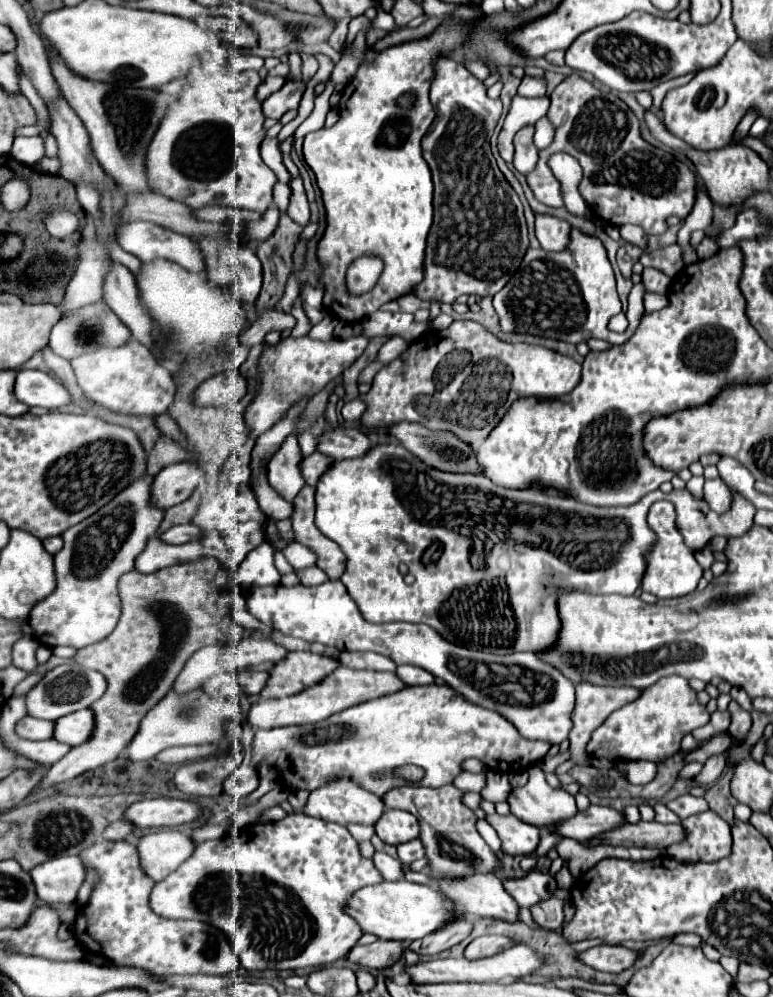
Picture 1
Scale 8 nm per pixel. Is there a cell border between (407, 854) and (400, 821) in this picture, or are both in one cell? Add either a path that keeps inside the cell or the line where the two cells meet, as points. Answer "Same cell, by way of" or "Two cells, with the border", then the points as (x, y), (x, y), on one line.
Two cells, with the border (396, 847), (399, 844), (403, 844), (403, 842), (409, 842), (409, 840), (420, 839)

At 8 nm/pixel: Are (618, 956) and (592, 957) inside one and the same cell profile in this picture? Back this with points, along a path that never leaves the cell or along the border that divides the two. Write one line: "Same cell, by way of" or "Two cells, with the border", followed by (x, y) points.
Same cell, by way of (610, 952), (602, 961)

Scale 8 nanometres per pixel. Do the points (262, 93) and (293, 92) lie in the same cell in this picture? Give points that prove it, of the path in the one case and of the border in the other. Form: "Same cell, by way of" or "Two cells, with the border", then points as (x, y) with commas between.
Two cells, with the border (262, 103), (269, 96), (284, 88), (288, 80)

